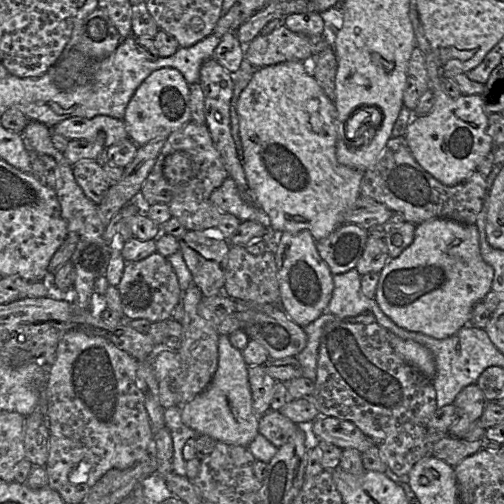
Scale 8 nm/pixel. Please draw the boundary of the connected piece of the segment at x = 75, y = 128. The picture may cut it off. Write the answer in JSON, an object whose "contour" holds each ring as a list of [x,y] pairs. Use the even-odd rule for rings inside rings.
{"contour":[[[105,115],[90,119],[72,117],[61,121],[51,129],[68,140],[103,143],[105,149],[128,138],[124,120]]]}

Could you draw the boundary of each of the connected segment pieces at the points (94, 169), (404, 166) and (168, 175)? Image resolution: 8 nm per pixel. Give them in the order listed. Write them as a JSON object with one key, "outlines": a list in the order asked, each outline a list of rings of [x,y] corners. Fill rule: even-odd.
{"outlines":[[[[80,160],[72,171],[85,196],[99,205],[110,188],[103,167],[95,160]]],[[[400,136],[391,137],[375,165],[364,172],[360,194],[385,205],[393,213],[402,214],[415,225],[432,218],[475,224],[487,197],[487,182],[476,170],[454,186],[443,185],[417,163],[405,136]]],[[[189,121],[167,137],[142,186],[143,206],[168,204],[176,196],[196,196],[198,201],[209,201],[212,192],[228,177],[229,174],[213,144],[206,123],[196,124]]]]}

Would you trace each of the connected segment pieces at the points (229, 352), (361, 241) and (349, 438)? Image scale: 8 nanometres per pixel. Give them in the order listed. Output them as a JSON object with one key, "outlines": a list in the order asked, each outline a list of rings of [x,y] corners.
{"outlines":[[[[220,335],[217,370],[209,385],[181,406],[183,424],[216,441],[247,447],[259,434],[259,417],[253,411],[247,369],[242,352],[231,345],[228,335]]],[[[342,224],[329,236],[316,242],[317,251],[333,275],[356,268],[369,231],[355,224]]],[[[318,416],[312,422],[312,431],[317,442],[330,443],[341,450],[353,448],[362,453],[376,446],[372,439],[352,422],[334,417]]]]}

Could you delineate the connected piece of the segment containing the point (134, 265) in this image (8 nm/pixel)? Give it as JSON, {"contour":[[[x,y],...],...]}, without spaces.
{"contour":[[[157,251],[143,260],[126,262],[116,287],[121,298],[122,317],[126,321],[146,319],[155,323],[172,319],[172,312],[184,293],[171,263]]]}

